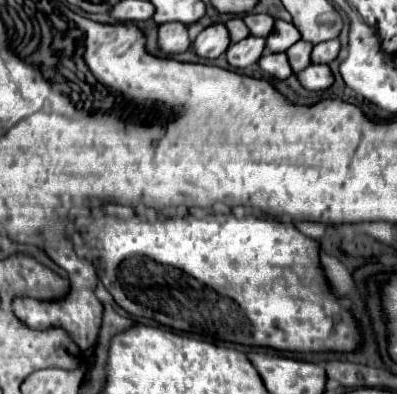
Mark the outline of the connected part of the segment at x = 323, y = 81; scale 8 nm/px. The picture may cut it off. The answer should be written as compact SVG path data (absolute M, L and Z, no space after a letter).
M308 65L304 71L296 73L296 77L306 91L324 91L334 83L328 65Z

